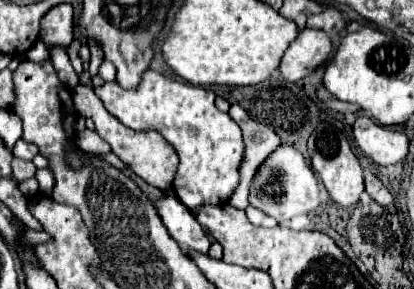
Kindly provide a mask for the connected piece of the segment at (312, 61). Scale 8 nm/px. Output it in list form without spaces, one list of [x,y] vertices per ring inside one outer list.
[[[306,28],[288,46],[288,50],[284,52],[284,56],[280,60],[278,70],[284,80],[296,82],[296,80],[308,76],[320,64],[324,64],[330,58],[330,52],[332,52],[330,36],[320,30]]]

